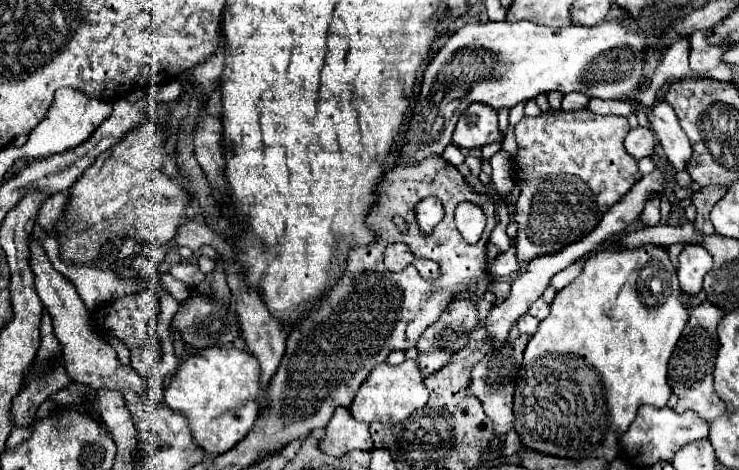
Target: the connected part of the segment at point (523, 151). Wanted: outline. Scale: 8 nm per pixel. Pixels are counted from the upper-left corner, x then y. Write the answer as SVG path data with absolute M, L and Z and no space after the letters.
M588 108L576 112L542 112L538 118L524 116L516 124L516 144L518 154L514 156L514 178L520 186L520 198L514 206L514 222L518 224L518 234L514 240L516 256L520 268L528 266L532 258L554 254L568 244L584 238L592 232L604 212L616 204L634 182L642 178L636 160L624 148L624 136L628 134L630 126L624 116L598 116Z

